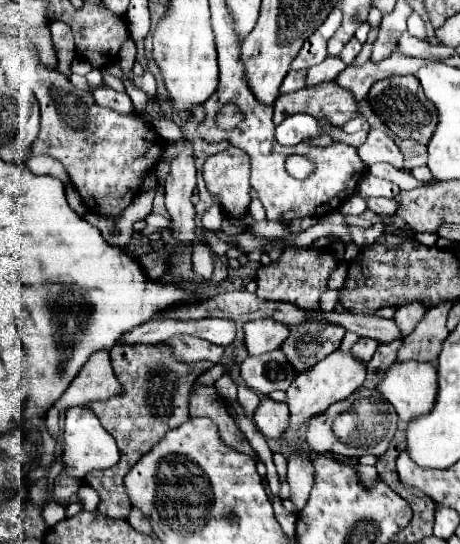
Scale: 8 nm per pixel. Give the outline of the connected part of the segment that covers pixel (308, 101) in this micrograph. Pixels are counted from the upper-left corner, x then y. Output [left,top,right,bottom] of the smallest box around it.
[274,81,356,127]

